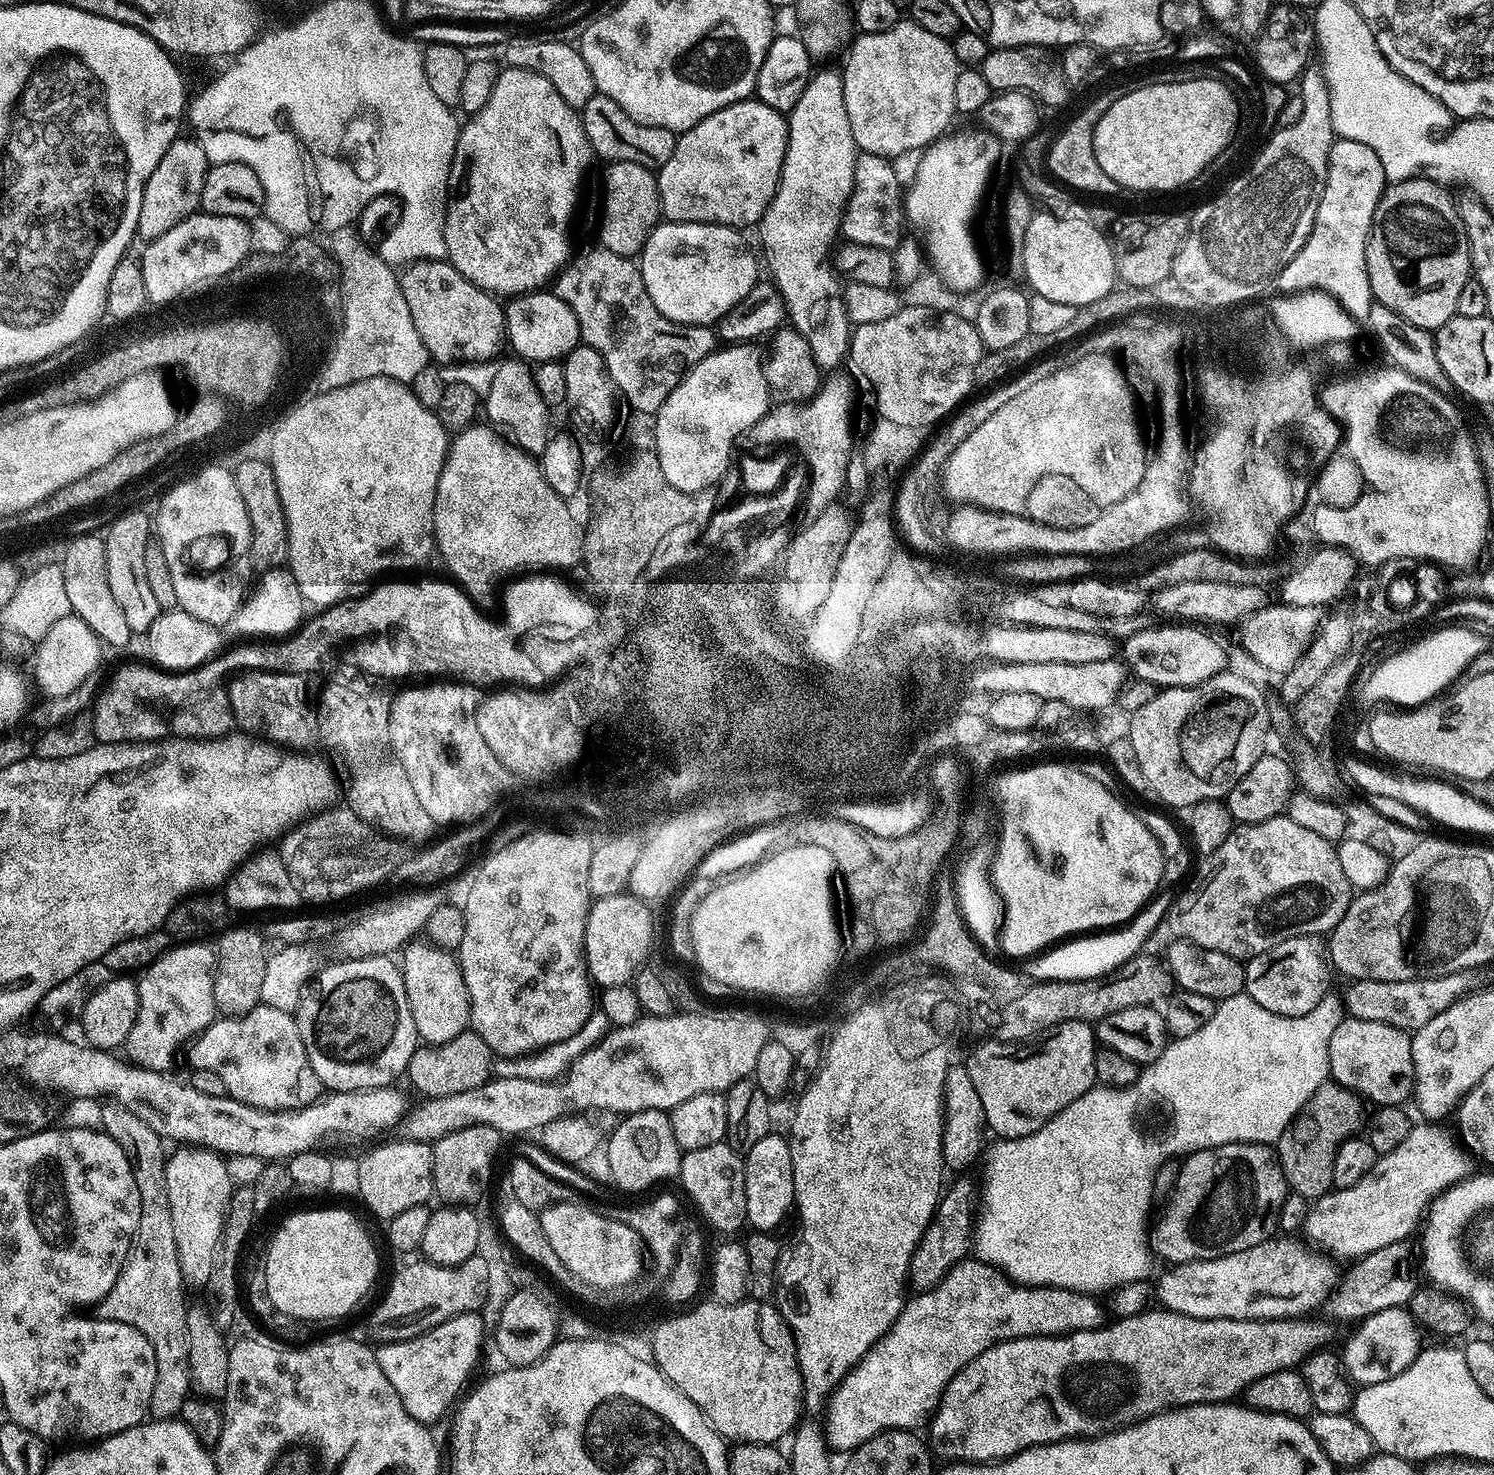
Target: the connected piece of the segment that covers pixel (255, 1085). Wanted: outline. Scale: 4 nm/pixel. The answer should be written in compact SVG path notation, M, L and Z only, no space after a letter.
M263 1002L256 1005L254 1010L250 1010L245 1016L224 1016L223 1018L216 1019L211 1026L201 1032L199 1036L195 1037L187 1045L186 1052L188 1050L188 1060L192 1063L191 1067L195 1070L214 1070L214 1074L218 1074L222 1077L222 1082L226 1082L226 1090L228 1095L233 1100L242 1102L243 1104L249 1104L255 1108L265 1108L271 1112L281 1112L287 1108L301 1108L306 1106L310 1102L320 1099L322 1095L322 1085L318 1074L314 1074L314 1066L310 1066L310 1058L306 1054L306 1046L302 1046L302 1034L298 1030L296 1025L296 1018L293 1013L283 1012L282 1010L274 1010L274 1006L265 1004Z

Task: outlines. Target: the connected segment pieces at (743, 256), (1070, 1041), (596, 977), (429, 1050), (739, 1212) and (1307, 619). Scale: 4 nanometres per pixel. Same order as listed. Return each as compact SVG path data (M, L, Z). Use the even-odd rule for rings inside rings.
M661 222L653 228L638 257L650 302L679 324L715 325L758 282L760 268L741 233L724 224Z
M1087 1020L1062 1022L1035 1042L988 1038L966 1061L970 1082L982 1098L985 1125L1006 1140L1032 1136L1097 1083L1097 1055L1096 1033Z
M633 894L602 896L588 909L584 935L584 962L593 985L601 989L622 986L636 976L652 948L652 912Z
M469 1030L458 1034L458 1038L450 1038L450 1042L417 1046L408 1063L406 1080L421 1092L421 1097L430 1100L446 1098L450 1094L466 1094L466 1090L474 1090L493 1079L492 1060L494 1053L490 1046L486 1046L476 1032Z
M727 1142L714 1146L702 1146L702 1150L684 1152L680 1158L678 1183L684 1192L696 1203L696 1208L724 1234L736 1234L746 1224L746 1178L744 1157Z
M1283 602L1265 603L1264 607L1239 621L1240 644L1244 652L1256 664L1268 672L1289 672L1312 645L1322 623L1321 609L1314 606L1290 606Z

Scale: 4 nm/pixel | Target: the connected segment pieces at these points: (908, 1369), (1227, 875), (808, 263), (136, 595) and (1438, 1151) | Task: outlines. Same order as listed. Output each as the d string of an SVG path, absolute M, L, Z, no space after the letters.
M965 1258L956 1264L955 1267L948 1272L946 1278L942 1278L942 1282L936 1288L930 1289L928 1292L921 1292L913 1295L905 1303L904 1310L899 1318L896 1319L894 1326L887 1334L876 1343L870 1351L864 1355L863 1359L856 1364L849 1373L848 1377L841 1382L835 1392L832 1393L827 1401L826 1409L828 1408L828 1424L825 1425L825 1435L828 1437L829 1445L833 1449L836 1448L843 1454L851 1453L853 1450L860 1447L870 1438L874 1438L879 1432L889 1430L920 1430L920 1427L925 1427L926 1422L931 1421L940 1400L944 1397L946 1386L960 1371L965 1368L974 1358L978 1358L978 1354L982 1354L988 1348L993 1348L995 1344L1001 1340L1013 1340L1014 1338L1026 1338L1027 1336L1066 1336L1074 1332L1085 1332L1091 1328L1101 1327L1105 1323L1105 1309L1102 1307L1095 1295L1087 1292L1075 1292L1069 1288L1049 1288L1047 1286L1033 1286L1030 1284L1017 1284L1009 1279L1008 1273L995 1268L994 1265L988 1264L985 1260L979 1258Z
M1286 814L1257 824L1236 824L1226 842L1203 863L1192 885L1173 899L1166 928L1177 940L1189 940L1206 950L1218 950L1218 954L1230 954L1241 962L1290 938L1331 933L1352 904L1354 889L1338 862L1336 844L1298 826Z
M832 68L813 71L802 98L798 98L786 119L786 158L776 193L760 219L758 231L768 255L771 283L780 291L791 327L806 338L816 365L828 370L845 363L854 327L848 319L846 292L842 284L840 288L841 277L832 261L844 211L853 199L856 168L858 172L858 149L846 114L843 75Z
M128 512L125 516L117 515L107 525L104 545L106 546L106 582L110 582L110 590L126 623L134 634L144 634L148 627L162 613L154 593L150 591L150 581L146 579L146 546L153 539L154 524L144 512Z
M1436 1122L1413 1123L1410 1134L1406 1136L1406 1142L1402 1142L1402 1146L1398 1146L1395 1150L1383 1153L1377 1159L1376 1165L1365 1176L1358 1178L1354 1186L1336 1188L1315 1201L1309 1207L1308 1217L1302 1223L1302 1230L1308 1235L1307 1243L1337 1261L1355 1262L1374 1250L1382 1250L1382 1246L1407 1241L1409 1239L1407 1236L1415 1228L1417 1231L1432 1201L1453 1184L1457 1184L1460 1180L1467 1180L1473 1171L1471 1164L1473 1161L1469 1153L1461 1147L1453 1133L1451 1136L1446 1129L1440 1127L1444 1126Z

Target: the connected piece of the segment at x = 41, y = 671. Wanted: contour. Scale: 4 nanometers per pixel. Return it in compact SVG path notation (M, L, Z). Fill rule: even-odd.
M73 612L54 622L43 638L37 641L35 648L37 650L32 678L34 682L36 680L44 694L43 697L47 699L68 696L70 692L76 691L81 682L104 662L102 661L104 645L90 630L90 626Z

